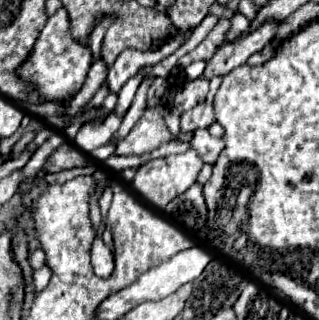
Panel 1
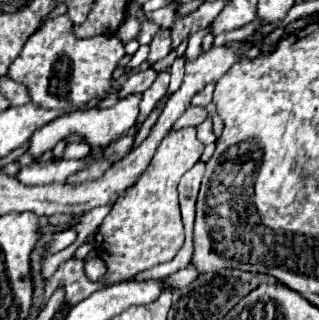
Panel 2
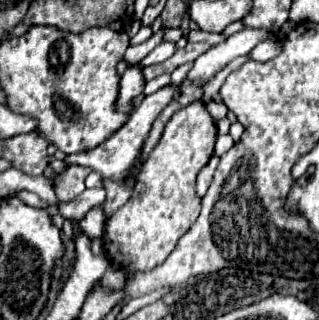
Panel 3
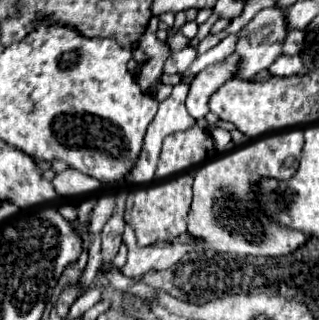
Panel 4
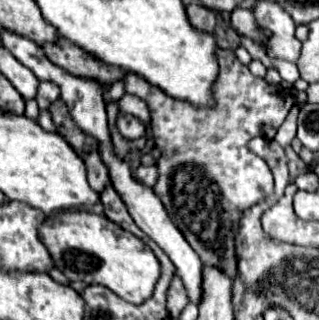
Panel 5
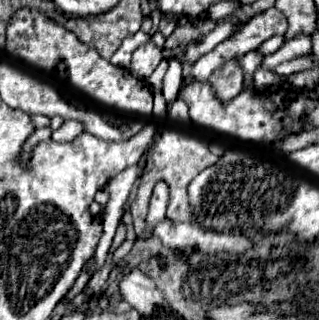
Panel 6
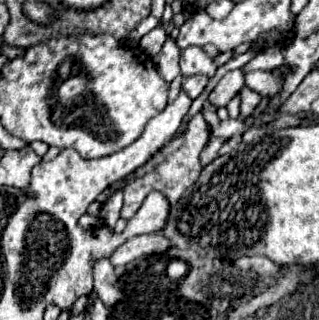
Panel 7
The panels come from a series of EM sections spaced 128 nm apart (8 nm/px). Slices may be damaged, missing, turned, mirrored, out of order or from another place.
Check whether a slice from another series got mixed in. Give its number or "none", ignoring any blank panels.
5

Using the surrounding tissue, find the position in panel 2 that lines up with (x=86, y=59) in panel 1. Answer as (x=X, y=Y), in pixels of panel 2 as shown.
(x=97, y=54)

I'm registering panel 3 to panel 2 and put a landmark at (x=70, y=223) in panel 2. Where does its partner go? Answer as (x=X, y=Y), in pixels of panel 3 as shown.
(x=68, y=218)

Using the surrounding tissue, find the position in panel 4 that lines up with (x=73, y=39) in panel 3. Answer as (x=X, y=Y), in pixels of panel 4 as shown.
(x=80, y=50)

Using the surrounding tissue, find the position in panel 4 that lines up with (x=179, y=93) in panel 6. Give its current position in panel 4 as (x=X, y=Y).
(x=191, y=84)

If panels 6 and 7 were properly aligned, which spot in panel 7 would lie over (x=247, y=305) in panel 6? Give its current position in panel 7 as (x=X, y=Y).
(x=250, y=311)

